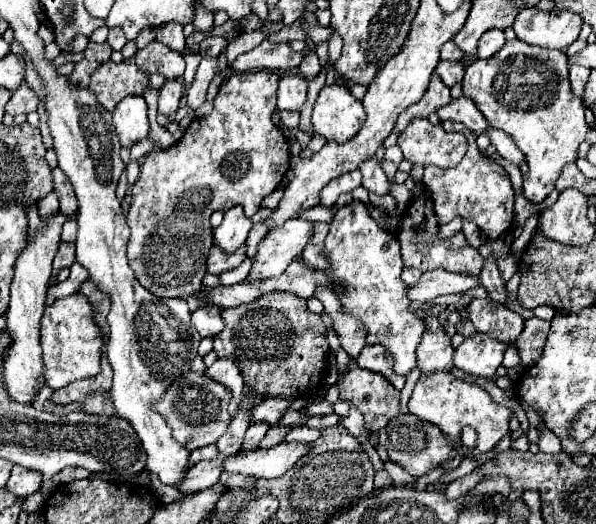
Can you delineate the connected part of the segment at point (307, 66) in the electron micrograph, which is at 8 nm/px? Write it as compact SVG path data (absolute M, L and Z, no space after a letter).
M310 53L310 55L308 55L308 61L304 61L304 65L300 65L300 69L298 69L298 73L300 73L304 79L314 79L318 71L320 71L320 63L318 63L316 53Z

